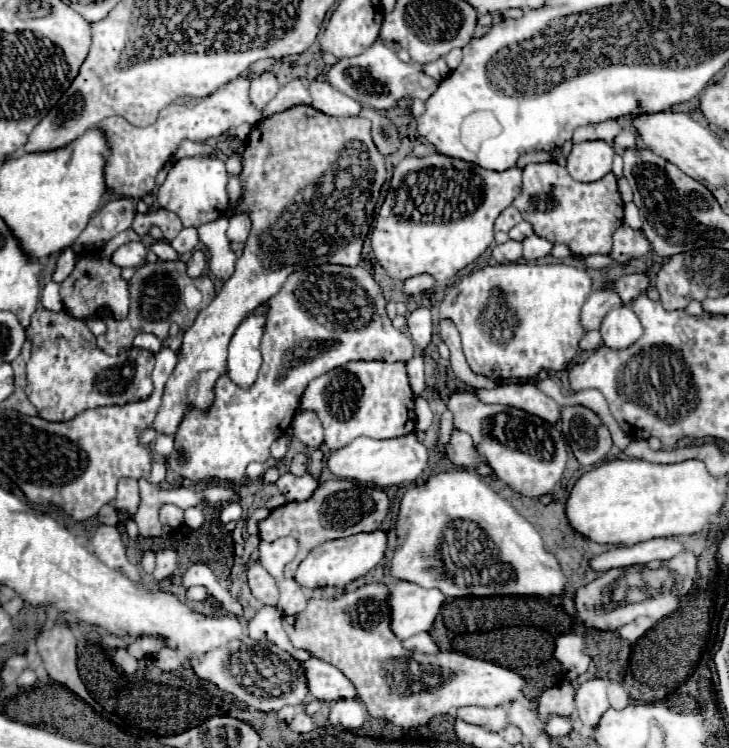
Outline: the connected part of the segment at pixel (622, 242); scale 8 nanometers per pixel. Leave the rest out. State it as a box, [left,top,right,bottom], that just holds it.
[609,225,651,263]

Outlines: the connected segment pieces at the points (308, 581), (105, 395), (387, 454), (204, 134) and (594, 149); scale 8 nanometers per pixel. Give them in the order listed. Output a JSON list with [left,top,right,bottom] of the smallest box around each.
[[295,533,387,589],[25,307,155,421],[327,433,427,487],[99,75,261,199],[567,141,615,183]]

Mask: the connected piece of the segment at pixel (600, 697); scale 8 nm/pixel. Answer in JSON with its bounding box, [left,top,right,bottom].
[575,677,609,729]

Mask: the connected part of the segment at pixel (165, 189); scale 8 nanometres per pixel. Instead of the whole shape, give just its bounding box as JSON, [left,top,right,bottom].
[157,157,229,227]

